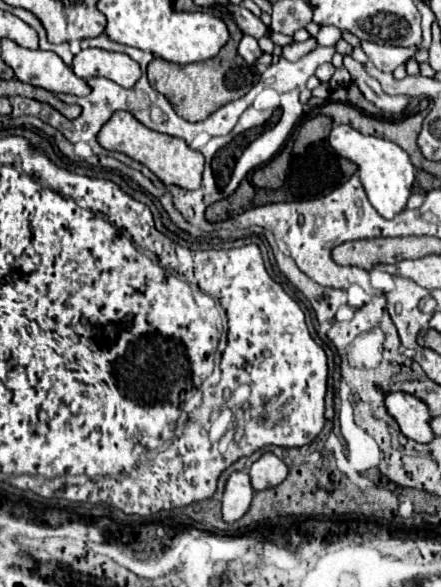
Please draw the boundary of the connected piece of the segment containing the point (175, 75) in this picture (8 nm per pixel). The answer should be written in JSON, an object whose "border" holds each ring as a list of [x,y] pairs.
{"border":[[[223,18],[229,30],[229,40],[227,44],[219,50],[217,56],[203,60],[203,62],[193,62],[193,64],[173,64],[167,62],[163,58],[153,58],[147,66],[147,74],[149,74],[149,82],[151,86],[161,92],[171,106],[175,108],[175,112],[185,118],[187,122],[201,122],[205,120],[209,114],[213,114],[215,110],[219,110],[221,106],[241,98],[257,80],[257,74],[253,70],[253,66],[249,66],[239,54],[237,54],[237,44],[243,36],[243,32],[237,28],[237,24],[231,18]]]}

